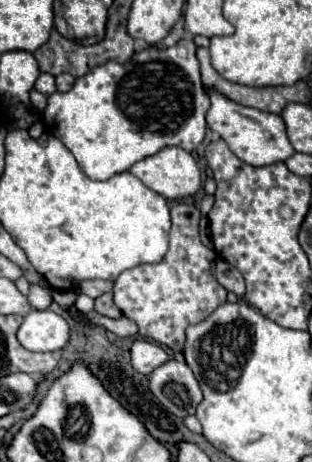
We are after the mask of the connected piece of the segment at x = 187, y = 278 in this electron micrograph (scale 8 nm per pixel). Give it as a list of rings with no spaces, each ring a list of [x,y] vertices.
[[[174,203],[170,215],[170,247],[164,259],[154,265],[138,265],[124,271],[114,281],[112,293],[122,315],[136,321],[140,337],[182,353],[186,327],[204,321],[216,307],[226,303],[226,289],[212,275],[212,261],[216,259],[216,253],[204,247],[198,237],[200,209],[188,203]]]

